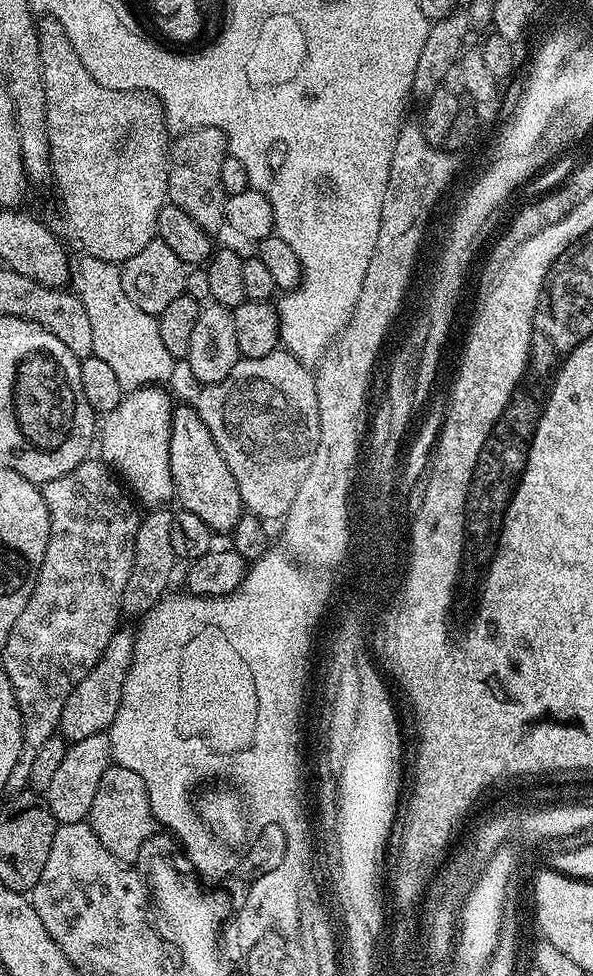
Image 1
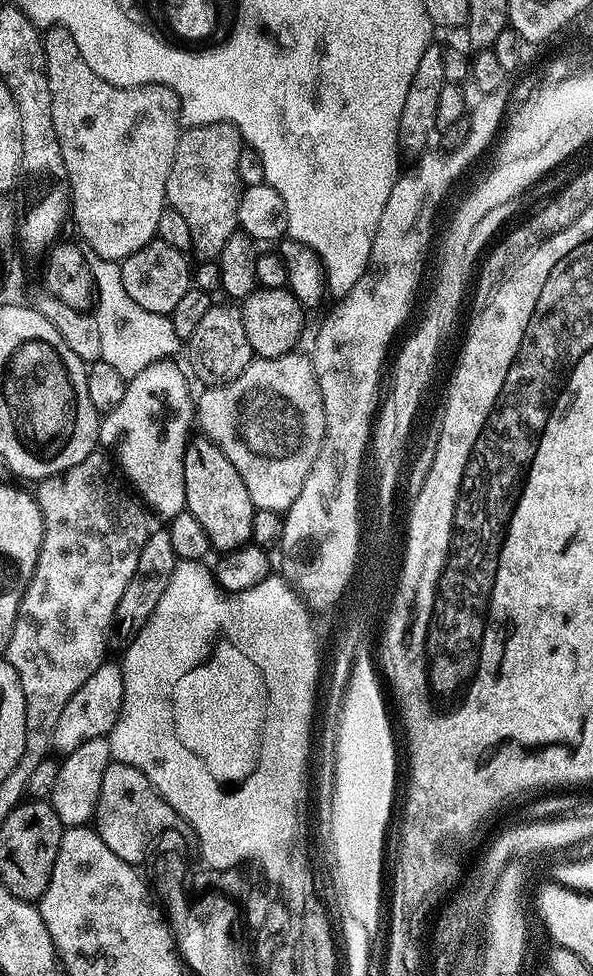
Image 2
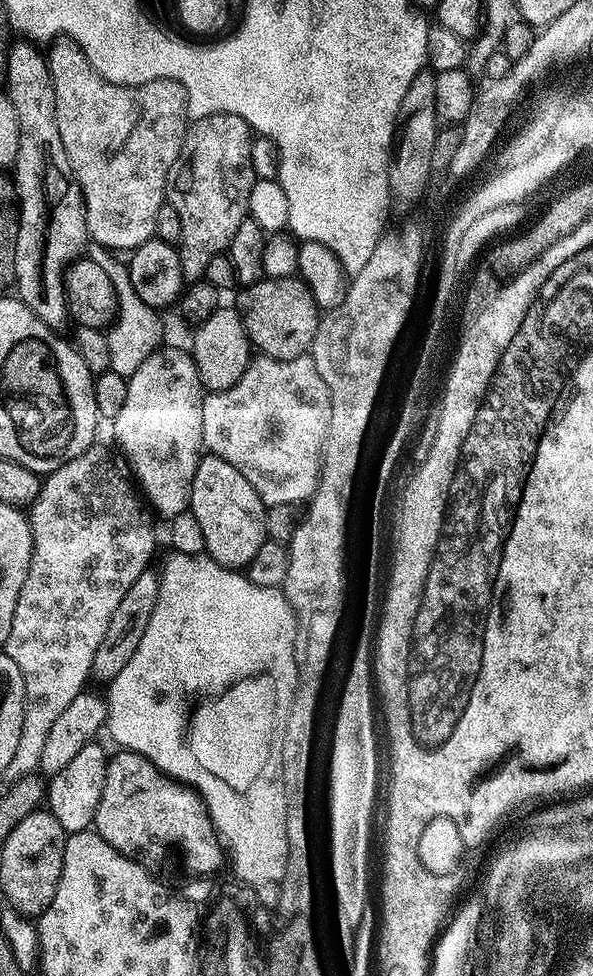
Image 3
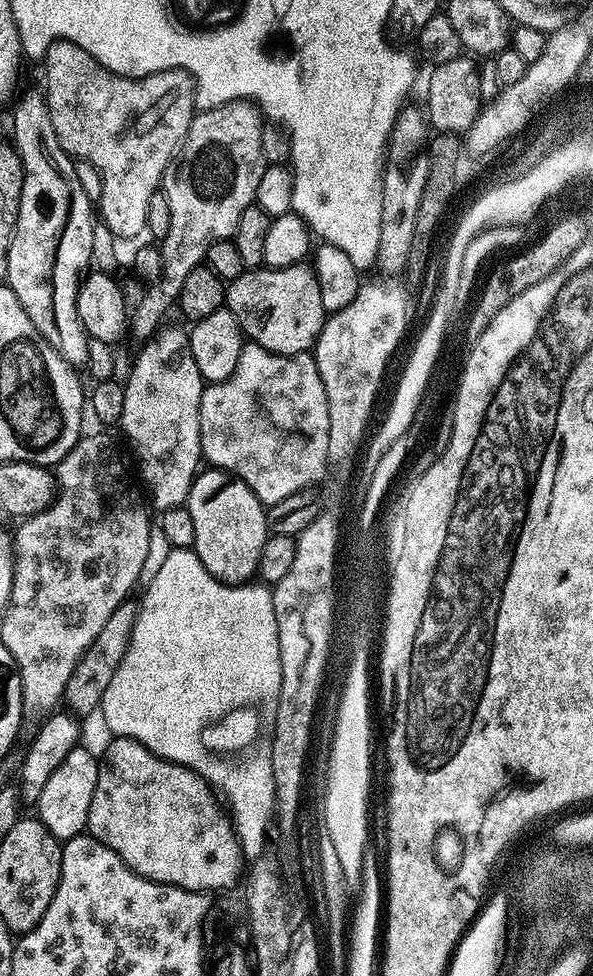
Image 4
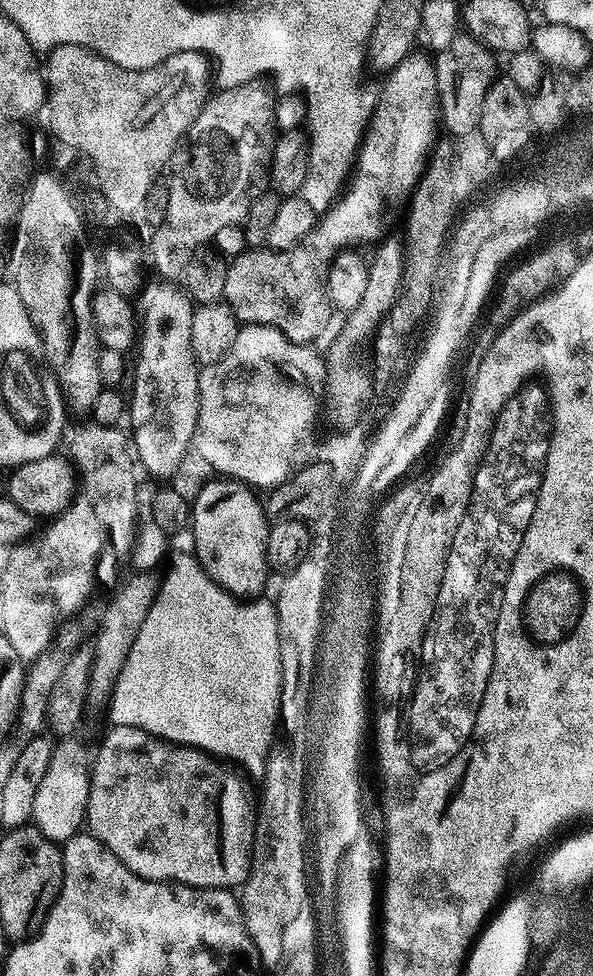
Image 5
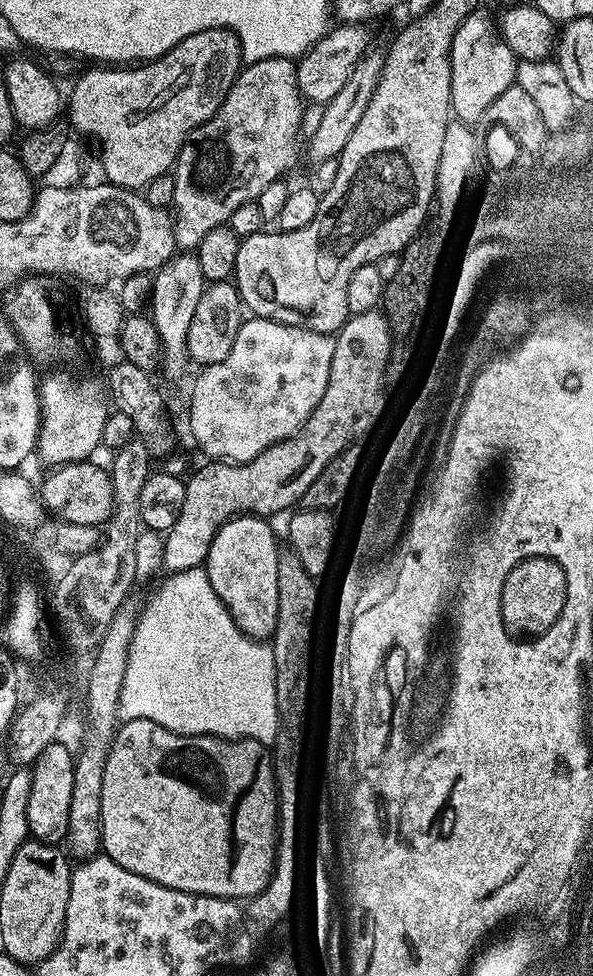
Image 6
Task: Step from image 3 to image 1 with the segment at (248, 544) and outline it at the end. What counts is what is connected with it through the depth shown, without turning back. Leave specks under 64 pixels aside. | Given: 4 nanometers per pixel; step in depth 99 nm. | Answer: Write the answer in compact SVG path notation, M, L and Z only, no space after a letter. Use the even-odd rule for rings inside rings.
M191 403L173 407L172 425L170 426L170 474L175 499L180 499L179 507L190 514L198 514L202 522L211 528L213 533L231 533L240 516L246 512L238 482L226 466L226 458L218 450L206 422L196 412Z

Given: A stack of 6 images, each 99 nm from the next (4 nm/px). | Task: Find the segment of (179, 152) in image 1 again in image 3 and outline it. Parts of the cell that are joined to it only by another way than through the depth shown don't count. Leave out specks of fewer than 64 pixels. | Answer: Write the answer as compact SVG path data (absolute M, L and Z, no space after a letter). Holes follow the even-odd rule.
M219 112L213 116L201 116L196 124L184 133L184 145L176 158L174 171L165 183L166 202L177 214L179 220L178 253L180 267L185 273L199 273L210 257L223 253L228 243L234 238L234 230L249 215L248 195L254 183L250 171L251 146L254 143L253 133L248 123L240 116L229 112Z

